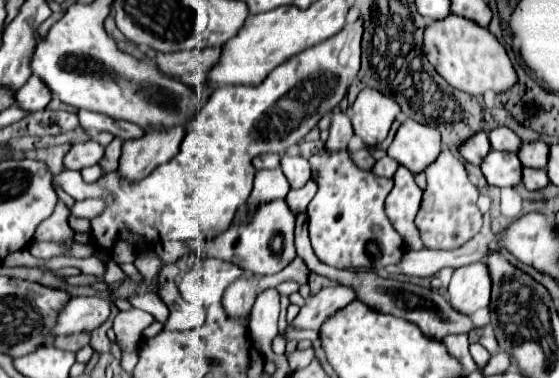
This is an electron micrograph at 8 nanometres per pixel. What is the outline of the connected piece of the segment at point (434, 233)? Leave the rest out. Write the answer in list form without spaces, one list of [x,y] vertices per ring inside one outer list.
[[[442,149],[440,157],[426,169],[426,179],[428,179],[428,189],[424,191],[420,211],[416,215],[416,227],[420,229],[420,237],[424,247],[428,249],[454,249],[464,245],[468,239],[472,239],[480,229],[482,229],[482,213],[476,207],[478,199],[478,189],[470,183],[468,173],[464,169],[464,163],[454,157],[448,149]]]

